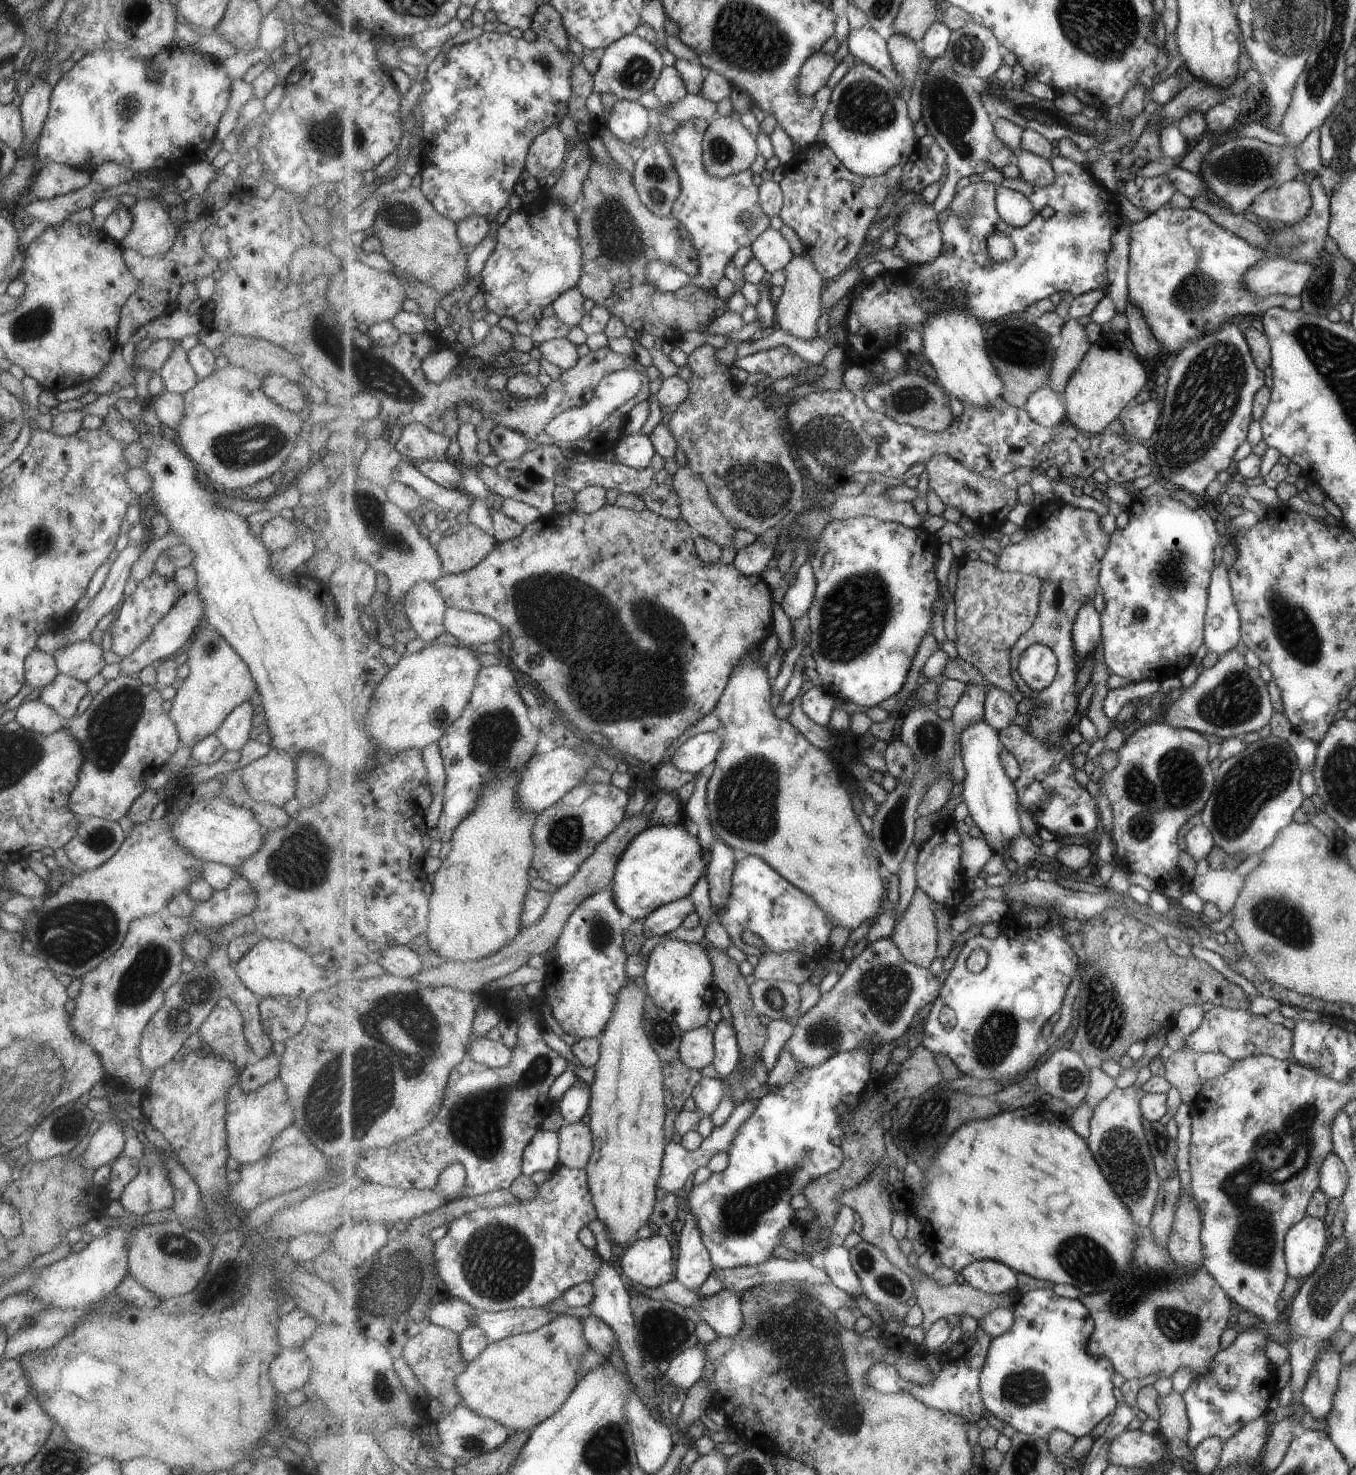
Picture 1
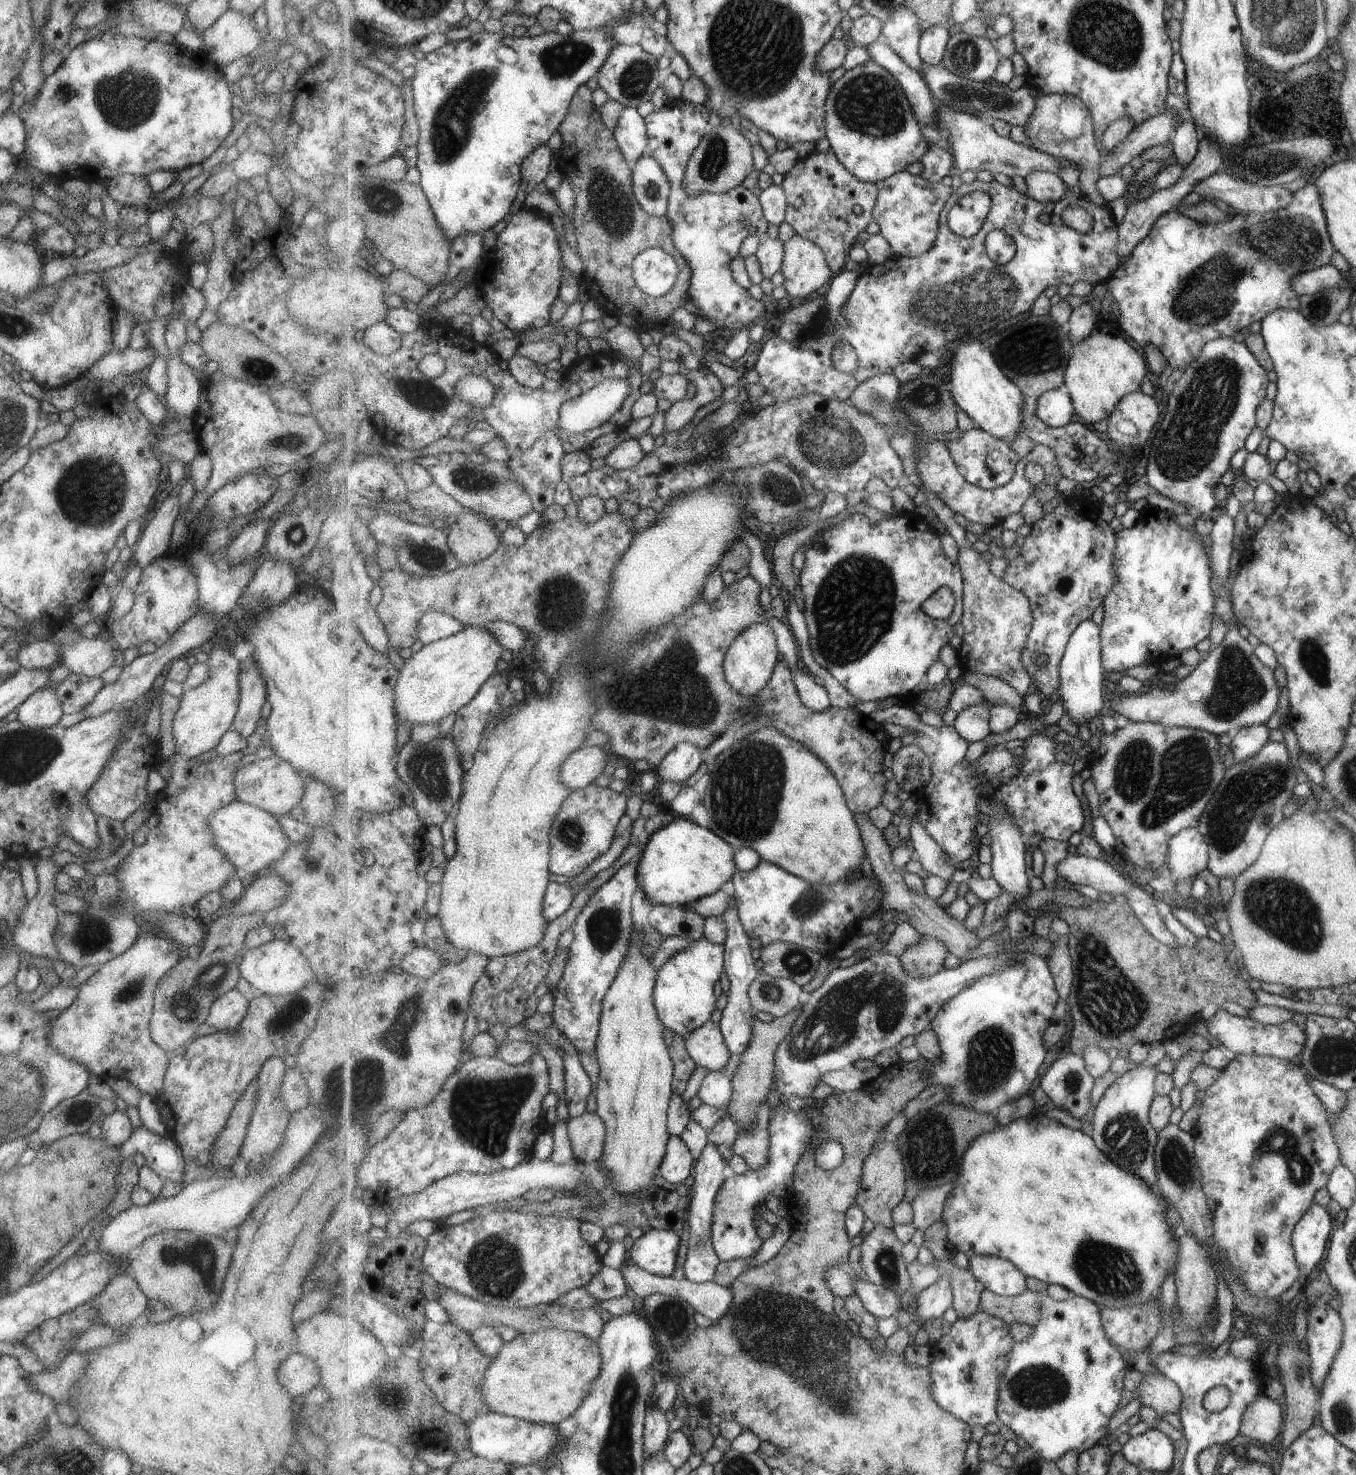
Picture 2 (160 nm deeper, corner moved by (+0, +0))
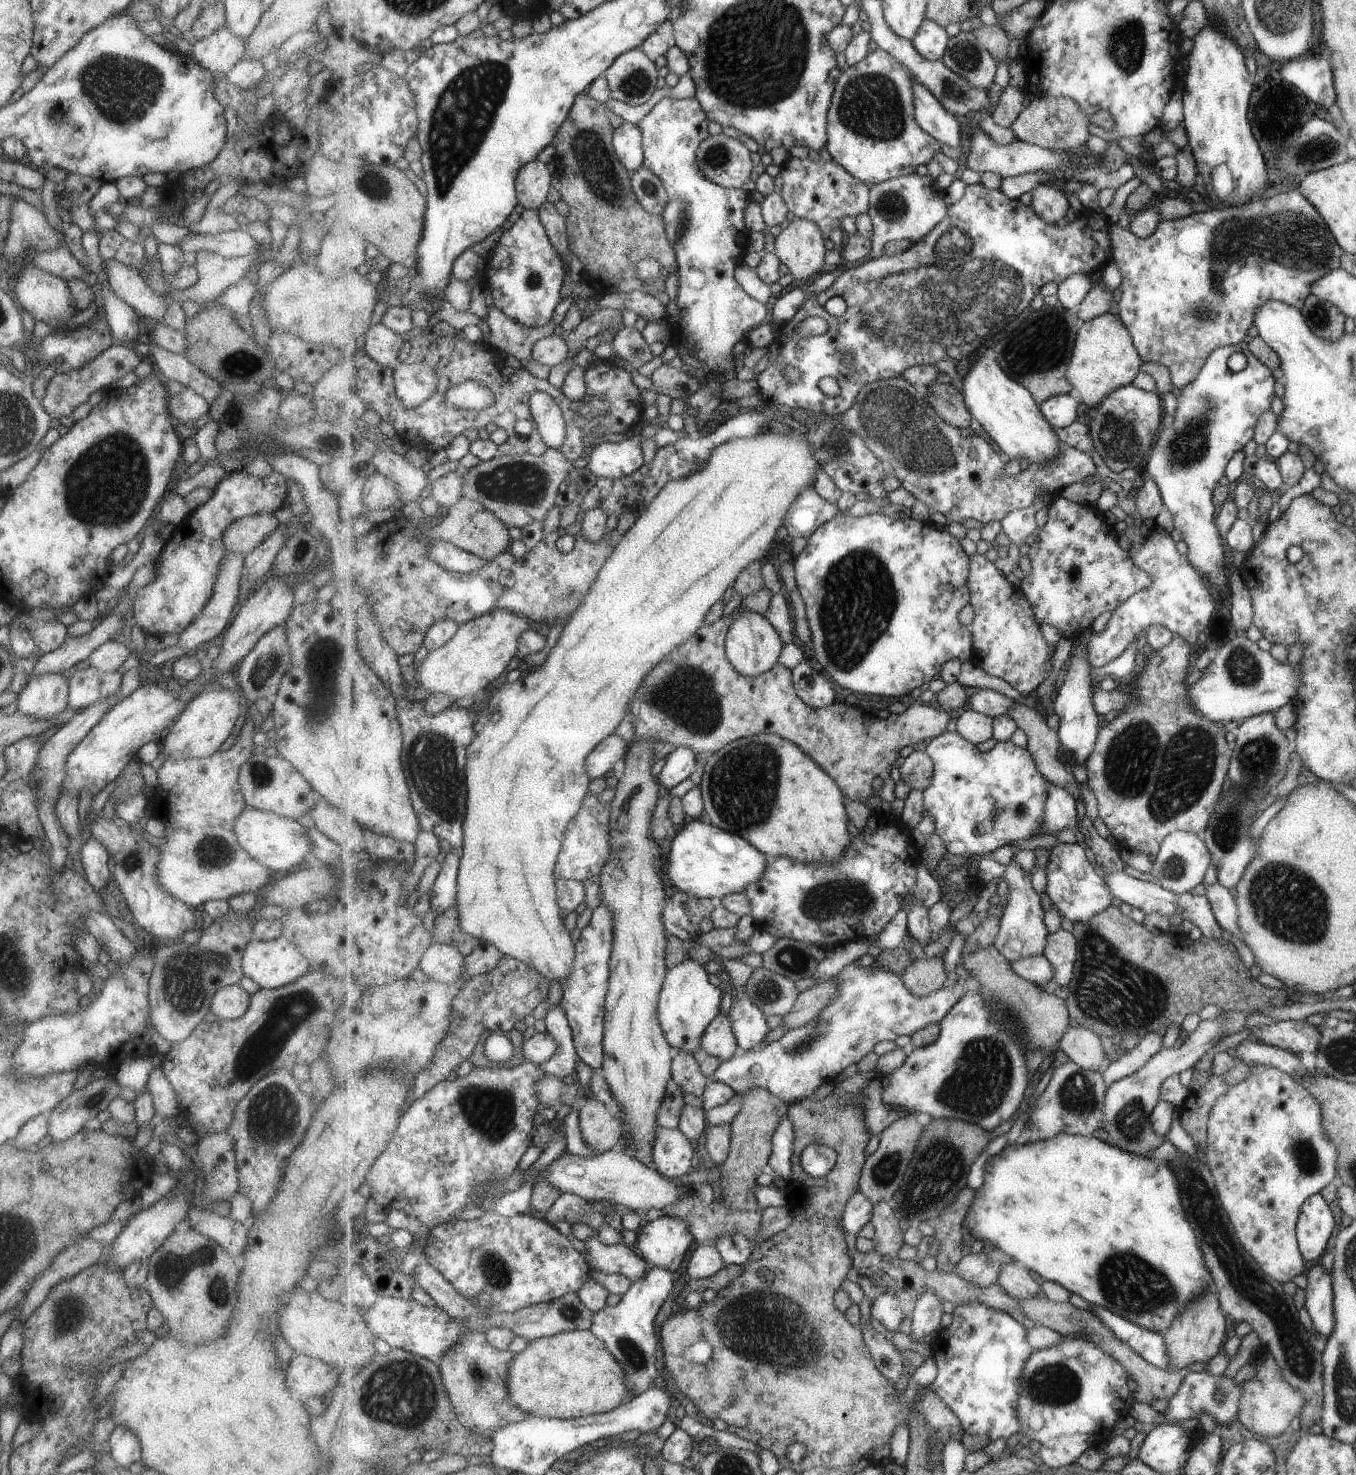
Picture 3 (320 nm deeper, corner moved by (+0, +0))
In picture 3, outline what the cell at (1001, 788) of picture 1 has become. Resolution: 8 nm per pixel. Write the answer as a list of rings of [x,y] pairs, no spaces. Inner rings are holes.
[[[1010,862],[1000,878],[1008,883],[1009,900],[1001,913],[1000,931],[994,945],[1009,961],[1018,961],[1027,957],[1040,957],[1045,954],[1049,930],[1045,926],[1045,914],[1041,907],[1041,895],[1037,894],[1029,872],[1025,872],[1019,864]]]

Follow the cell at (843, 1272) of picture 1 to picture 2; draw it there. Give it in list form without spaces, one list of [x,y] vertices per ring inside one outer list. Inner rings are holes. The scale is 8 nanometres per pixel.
[[[853,1275],[852,1279],[856,1286],[856,1295],[863,1301],[868,1312],[878,1319],[896,1317],[903,1309],[901,1297],[896,1292],[875,1283],[857,1280]]]

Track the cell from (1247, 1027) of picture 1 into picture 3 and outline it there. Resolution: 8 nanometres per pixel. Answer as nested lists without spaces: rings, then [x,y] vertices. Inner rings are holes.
[[[1277,1021],[1252,1029],[1247,1037],[1270,1044],[1298,1055],[1301,1052],[1315,1053],[1321,1033],[1306,1021]]]

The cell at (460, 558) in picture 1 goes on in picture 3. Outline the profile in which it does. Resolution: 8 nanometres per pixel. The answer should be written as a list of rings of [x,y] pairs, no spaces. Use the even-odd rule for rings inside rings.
[[[463,497],[455,506],[449,509],[444,521],[431,531],[431,536],[433,536],[433,540],[441,538],[441,540],[449,541],[460,549],[482,556],[486,561],[492,561],[501,553],[509,550],[515,532],[492,510],[485,508],[484,504]]]

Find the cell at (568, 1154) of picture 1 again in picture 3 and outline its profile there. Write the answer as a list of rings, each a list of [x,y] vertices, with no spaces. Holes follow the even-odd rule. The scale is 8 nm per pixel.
[[[588,1098],[580,1110],[583,1136],[596,1152],[613,1150],[623,1136],[623,1125],[623,1120],[599,1100]]]

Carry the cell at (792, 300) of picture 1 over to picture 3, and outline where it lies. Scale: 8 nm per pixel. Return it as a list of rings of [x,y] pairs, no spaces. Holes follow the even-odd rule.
[[[796,217],[775,238],[775,253],[789,266],[797,285],[813,280],[832,254],[825,248],[826,237],[812,220]]]

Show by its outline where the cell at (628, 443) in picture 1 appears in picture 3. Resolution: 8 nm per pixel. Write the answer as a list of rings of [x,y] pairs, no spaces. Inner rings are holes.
[[[637,435],[619,442],[602,442],[592,448],[588,454],[586,470],[598,477],[620,479],[637,472],[643,460],[641,442],[644,439]]]

